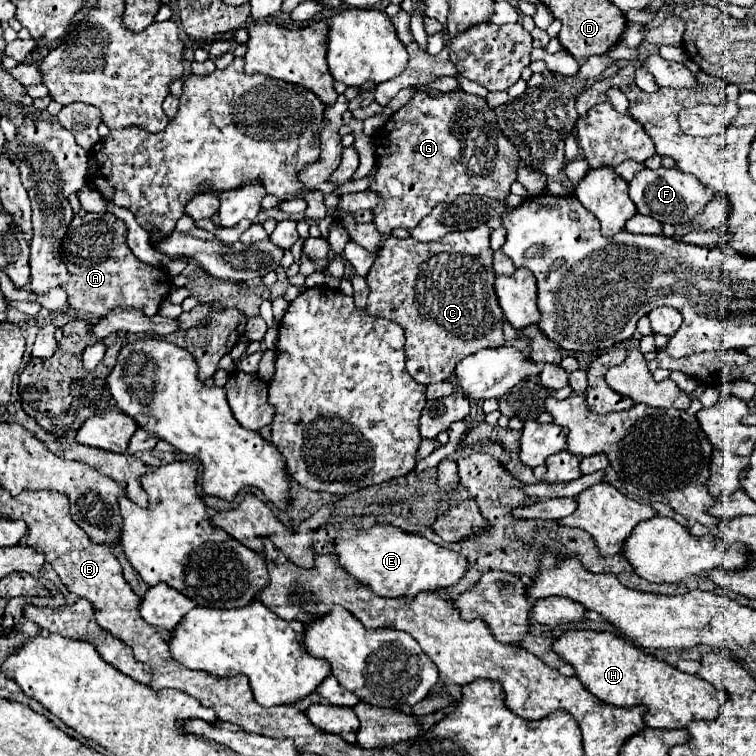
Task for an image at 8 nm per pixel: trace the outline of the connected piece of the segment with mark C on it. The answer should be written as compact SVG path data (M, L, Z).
M481 224L479 228L447 234L437 242L417 242L413 238L399 240L389 236L383 242L381 254L373 262L367 274L369 286L369 302L367 312L371 316L381 316L391 322L397 322L405 330L405 358L407 370L419 384L433 384L447 380L455 364L475 354L483 348L497 348L503 346L503 324L505 314L495 296L495 272L491 268L493 252L489 248L489 226Z

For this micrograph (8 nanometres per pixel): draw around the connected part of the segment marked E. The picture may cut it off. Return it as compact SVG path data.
M375 524L369 530L359 530L347 538L337 536L333 540L333 548L335 548L335 554L339 558L339 564L343 568L347 568L349 574L357 582L361 582L363 586L367 586L369 590L373 590L379 596L393 596L393 598L395 596L415 596L419 592L429 592L435 588L447 588L451 584L457 584L465 572L465 566L467 566L465 556L461 556L445 546L433 544L421 534L403 532L401 528L397 528L393 524Z

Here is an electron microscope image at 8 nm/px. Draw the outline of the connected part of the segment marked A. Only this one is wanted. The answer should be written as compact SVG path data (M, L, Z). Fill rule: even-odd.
M87 212L85 216L75 216L63 238L61 256L71 274L69 282L63 286L69 296L67 304L95 318L105 318L117 306L135 308L153 316L159 312L159 306L173 286L165 268L149 266L131 252L127 246L125 222L107 212Z

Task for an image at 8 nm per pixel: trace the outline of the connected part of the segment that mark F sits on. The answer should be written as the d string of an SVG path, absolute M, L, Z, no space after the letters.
M643 168L637 176L629 182L629 196L637 206L639 214L653 216L659 222L667 222L673 226L685 226L697 212L701 212L707 202L713 198L713 192L705 188L695 176L683 174L677 168Z

